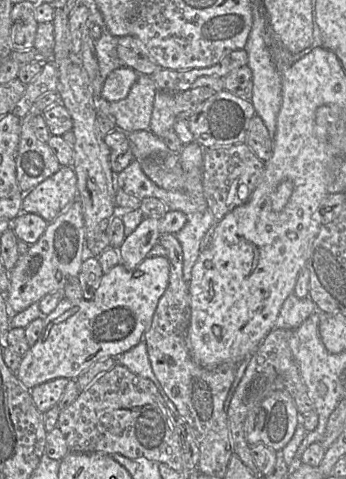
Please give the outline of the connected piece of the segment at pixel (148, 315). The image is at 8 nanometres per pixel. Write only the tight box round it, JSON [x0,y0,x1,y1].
[17,256,170,389]

